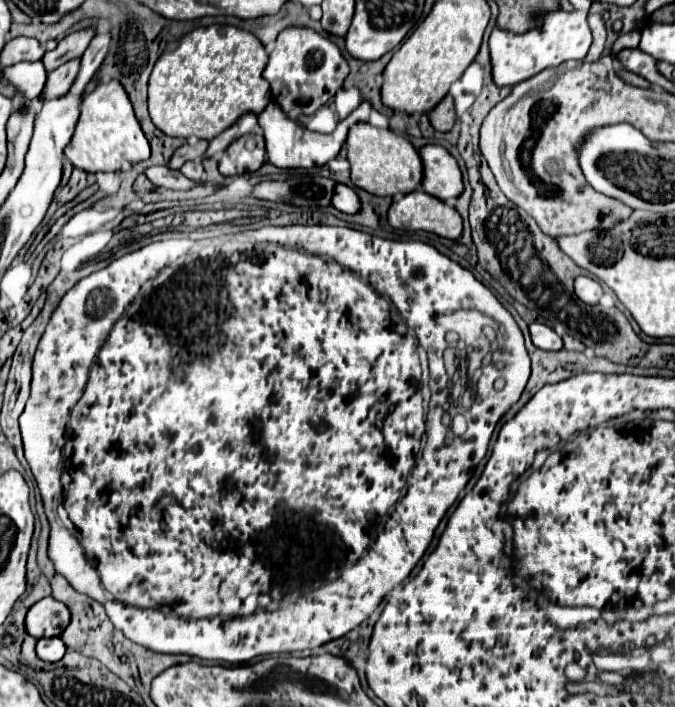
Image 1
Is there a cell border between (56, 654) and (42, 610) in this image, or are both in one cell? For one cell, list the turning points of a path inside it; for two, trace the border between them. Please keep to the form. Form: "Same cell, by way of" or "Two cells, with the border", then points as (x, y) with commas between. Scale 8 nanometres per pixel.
Two cells, with the border (38, 640), (42, 638), (61, 636)

